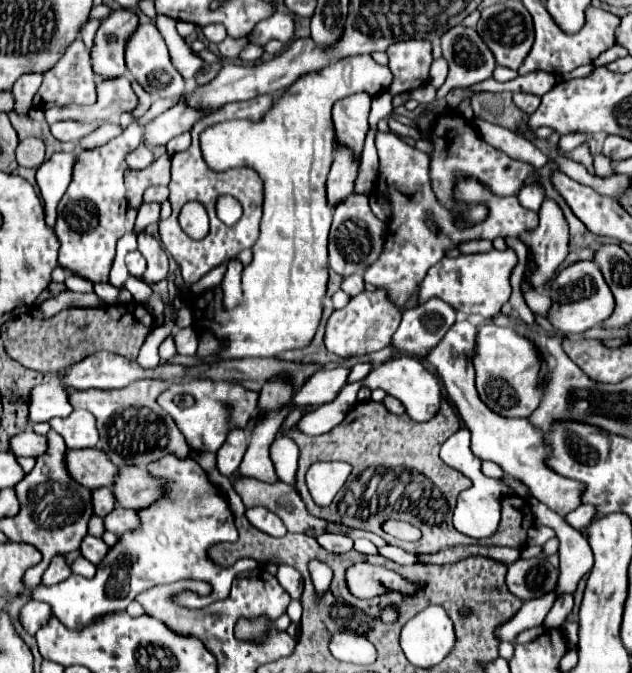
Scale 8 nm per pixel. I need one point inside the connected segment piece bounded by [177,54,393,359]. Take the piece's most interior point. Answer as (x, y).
(283, 287)

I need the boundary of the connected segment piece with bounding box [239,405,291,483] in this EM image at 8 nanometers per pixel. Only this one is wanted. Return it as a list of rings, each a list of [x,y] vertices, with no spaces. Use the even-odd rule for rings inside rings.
[[[291,405],[287,409],[283,409],[281,413],[269,413],[269,415],[265,415],[265,419],[249,423],[251,437],[249,437],[249,449],[239,467],[241,475],[259,479],[263,483],[273,483],[279,479],[275,473],[273,461],[269,457],[269,447],[275,439],[279,425],[283,423],[283,419],[287,417],[289,411],[291,411]]]

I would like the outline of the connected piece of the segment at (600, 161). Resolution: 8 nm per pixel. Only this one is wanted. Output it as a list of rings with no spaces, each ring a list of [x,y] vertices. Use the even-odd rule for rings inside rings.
[[[597,155],[597,167],[595,167],[595,175],[597,177],[611,177],[615,175],[615,169],[611,165],[611,161],[603,155]]]

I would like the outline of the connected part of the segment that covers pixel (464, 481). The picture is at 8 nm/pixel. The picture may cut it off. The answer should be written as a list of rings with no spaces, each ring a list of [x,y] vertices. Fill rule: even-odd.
[[[443,399],[439,413],[427,421],[427,423],[417,423],[413,421],[407,413],[403,415],[393,415],[385,409],[383,403],[375,403],[375,401],[365,401],[365,403],[357,403],[341,421],[341,425],[333,427],[329,433],[325,435],[303,435],[301,431],[297,431],[295,427],[289,429],[287,437],[291,437],[297,445],[299,445],[299,469],[297,469],[297,477],[295,477],[295,487],[299,491],[301,497],[309,495],[307,487],[305,487],[305,473],[307,469],[317,463],[317,461],[347,461],[353,465],[353,473],[347,479],[347,485],[343,487],[343,493],[337,495],[337,499],[333,501],[333,505],[329,507],[317,507],[315,515],[323,517],[323,519],[333,519],[337,523],[355,527],[355,529],[365,529],[371,533],[379,533],[379,535],[387,535],[381,525],[385,519],[401,519],[407,521],[411,525],[415,525],[423,537],[417,543],[403,543],[403,549],[409,553],[433,553],[439,551],[447,545],[457,545],[457,543],[479,543],[477,539],[465,537],[463,533],[459,533],[453,523],[451,523],[451,515],[455,509],[455,499],[463,489],[469,489],[471,481],[461,475],[459,471],[455,471],[453,467],[445,465],[439,457],[439,449],[441,445],[461,427],[457,413],[453,411],[453,407]],[[371,479],[381,479],[379,485],[369,485]]]

